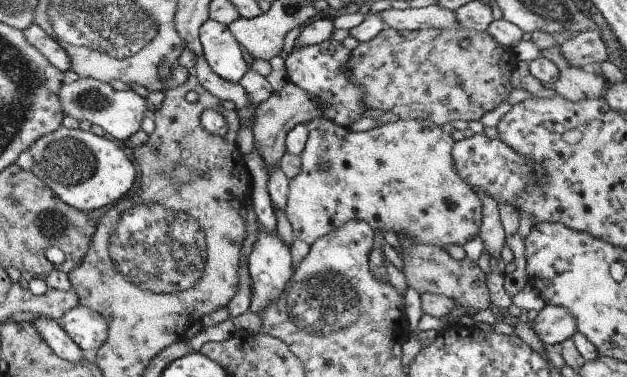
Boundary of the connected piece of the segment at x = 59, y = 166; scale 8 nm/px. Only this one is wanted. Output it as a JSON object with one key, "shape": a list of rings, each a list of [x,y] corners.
{"shape":[[[61,125],[53,132],[39,136],[27,148],[27,151],[31,154],[34,162],[29,172],[35,174],[59,200],[84,213],[109,206],[115,200],[124,198],[135,182],[135,168],[133,168],[131,160],[125,156],[122,148],[115,144],[113,138],[108,136],[99,137],[90,131],[67,129]]]}

